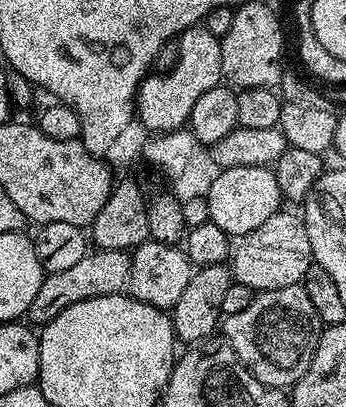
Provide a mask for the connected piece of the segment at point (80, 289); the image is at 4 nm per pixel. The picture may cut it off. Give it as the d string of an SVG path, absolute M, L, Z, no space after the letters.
M123 249L90 251L75 267L69 267L67 271L47 274L42 287L38 287L38 295L34 295L34 303L30 303L26 314L27 320L33 326L43 327L50 319L62 315L66 307L74 307L74 303L82 303L82 299L124 293L131 262L131 256Z

